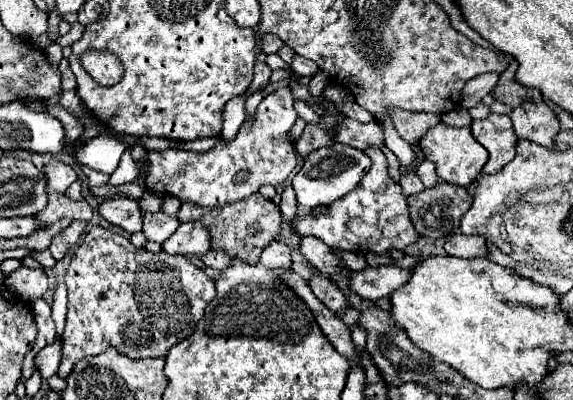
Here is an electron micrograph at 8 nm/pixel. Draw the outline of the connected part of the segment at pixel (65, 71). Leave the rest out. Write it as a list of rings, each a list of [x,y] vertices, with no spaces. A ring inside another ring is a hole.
[[[66,57],[60,61],[59,69],[62,75],[62,90],[68,91],[75,89],[76,86],[72,86],[72,71]]]

